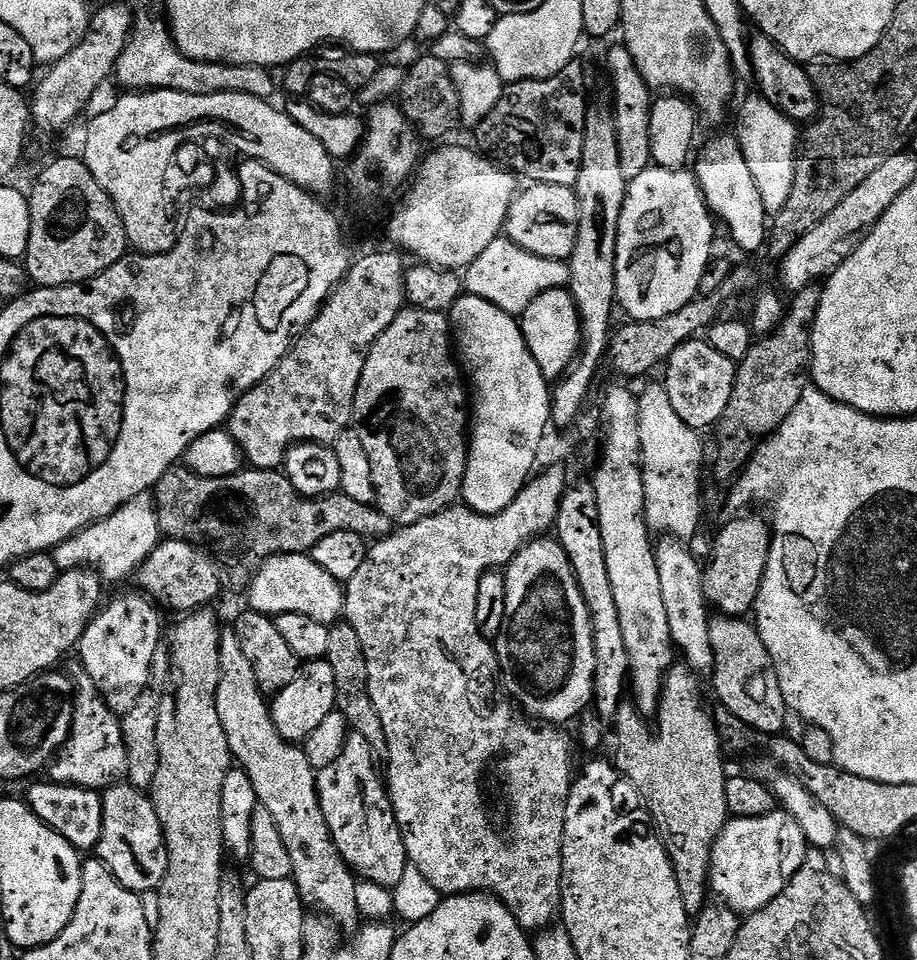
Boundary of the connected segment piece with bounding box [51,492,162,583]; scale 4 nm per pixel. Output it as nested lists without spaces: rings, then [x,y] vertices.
[[[143,492],[106,519],[84,528],[66,542],[60,543],[52,549],[51,554],[55,565],[61,571],[90,567],[100,573],[103,581],[120,582],[135,575],[142,562],[157,548],[161,539],[155,495],[152,492]]]

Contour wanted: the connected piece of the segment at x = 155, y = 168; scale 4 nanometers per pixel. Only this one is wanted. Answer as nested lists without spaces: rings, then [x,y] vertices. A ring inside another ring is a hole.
[[[158,88],[155,90],[136,90],[131,94],[124,94],[124,97],[117,102],[113,108],[105,110],[101,116],[92,120],[88,128],[88,137],[84,140],[84,153],[82,159],[84,165],[94,174],[98,186],[106,190],[106,194],[114,202],[118,214],[124,223],[124,229],[128,235],[128,243],[137,253],[145,256],[157,256],[163,252],[169,252],[176,244],[178,235],[177,229],[172,229],[172,220],[168,217],[168,204],[164,201],[164,183],[170,177],[174,150],[178,146],[189,143],[188,131],[196,128],[199,134],[208,132],[221,132],[223,136],[232,136],[240,140],[242,148],[248,148],[252,156],[264,156],[268,164],[276,164],[280,168],[280,176],[290,182],[294,182],[305,192],[313,194],[324,194],[332,188],[336,180],[337,161],[314,138],[314,134],[302,130],[298,122],[288,117],[287,111],[275,108],[275,103],[267,100],[259,100],[256,96],[242,94],[241,92],[219,92],[218,94],[186,94]]]

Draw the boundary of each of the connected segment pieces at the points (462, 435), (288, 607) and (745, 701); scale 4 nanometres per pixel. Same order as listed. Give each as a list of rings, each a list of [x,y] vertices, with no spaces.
[[[405,306],[398,318],[394,318],[373,342],[366,366],[362,366],[352,419],[369,454],[376,487],[375,507],[386,514],[393,525],[413,524],[453,507],[464,491],[470,443],[470,392],[461,365],[458,360],[456,364],[455,359],[454,333],[449,317],[442,312]]]
[[[311,555],[275,556],[255,569],[252,578],[252,589],[248,592],[248,600],[252,604],[249,605],[251,611],[261,612],[263,616],[275,618],[293,612],[294,614],[306,614],[310,618],[314,618],[314,622],[322,622],[331,626],[344,615],[345,589],[342,587],[341,581],[330,578],[330,574],[326,574],[326,570],[322,570],[322,566],[318,566],[318,562],[314,562]]]
[[[723,614],[717,615],[710,626],[710,644],[716,651],[716,662],[712,667],[710,679],[712,688],[716,691],[719,707],[724,708],[734,718],[750,722],[760,732],[765,732],[765,737],[771,738],[781,735],[788,724],[790,709],[786,698],[782,698],[782,686],[778,682],[778,674],[774,670],[774,662],[770,658],[770,650],[766,650],[766,642],[758,634],[755,623],[744,618],[733,618]]]

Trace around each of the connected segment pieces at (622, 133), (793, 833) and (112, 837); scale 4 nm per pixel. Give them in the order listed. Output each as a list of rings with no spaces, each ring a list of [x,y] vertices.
[[[623,44],[612,47],[607,56],[606,64],[612,80],[614,98],[612,97],[615,114],[615,129],[618,131],[619,158],[621,159],[622,174],[628,181],[642,174],[642,170],[651,167],[652,155],[652,110],[654,96],[648,83],[638,73],[630,52]]]
[[[777,810],[766,814],[762,818],[742,818],[741,820],[732,818],[725,824],[720,832],[720,837],[716,839],[716,845],[712,851],[712,875],[710,877],[710,892],[716,896],[721,905],[725,908],[733,908],[735,912],[741,914],[751,914],[762,910],[798,874],[802,862],[808,857],[810,845],[808,839],[802,834],[802,826],[798,826],[796,819],[790,813]]]
[[[127,782],[103,789],[104,825],[102,838],[94,852],[116,876],[116,881],[137,894],[154,892],[166,878],[168,843],[151,795]]]

